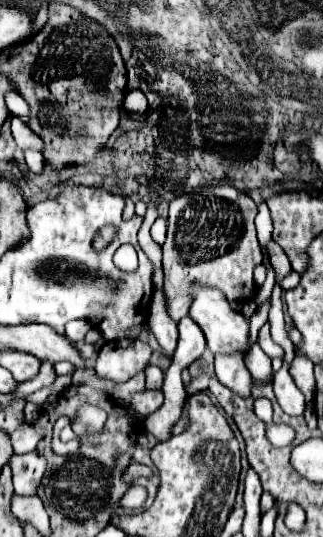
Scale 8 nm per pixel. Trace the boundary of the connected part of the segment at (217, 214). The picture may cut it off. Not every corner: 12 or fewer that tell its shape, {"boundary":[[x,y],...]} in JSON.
{"boundary":[[232,185],[170,203],[166,311],[192,283],[256,295],[256,203]]}

